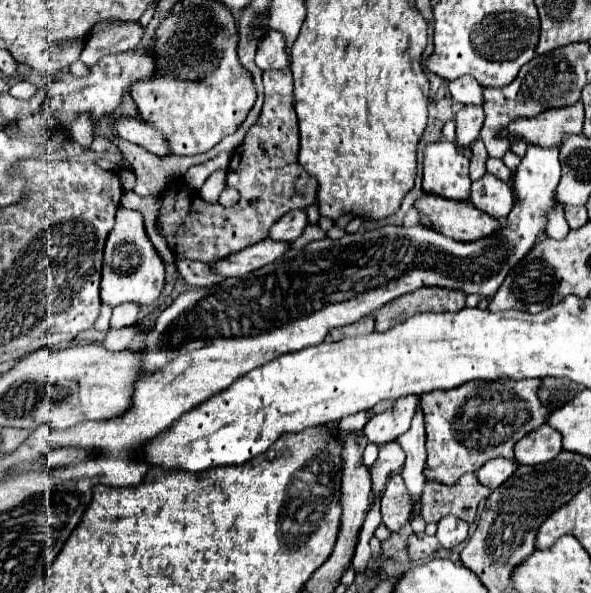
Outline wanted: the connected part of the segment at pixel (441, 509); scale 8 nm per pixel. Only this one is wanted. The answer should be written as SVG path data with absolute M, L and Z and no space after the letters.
M465 473L461 481L453 487L427 481L423 489L421 517L427 523L439 523L441 517L455 515L471 525L475 521L479 501L487 499L489 493L491 489L481 485L475 473Z

